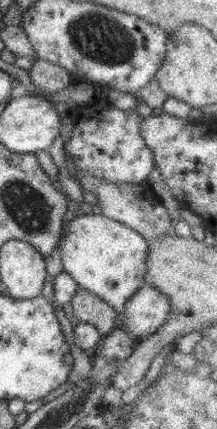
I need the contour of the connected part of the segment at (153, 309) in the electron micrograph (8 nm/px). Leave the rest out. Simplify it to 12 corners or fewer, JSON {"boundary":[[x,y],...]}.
{"boundary":[[144,283],[118,324],[149,338],[168,321],[170,300]]}

